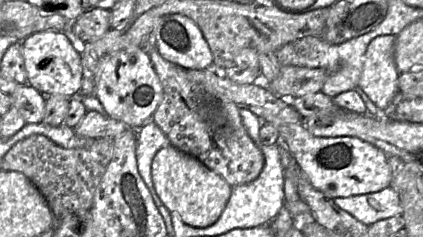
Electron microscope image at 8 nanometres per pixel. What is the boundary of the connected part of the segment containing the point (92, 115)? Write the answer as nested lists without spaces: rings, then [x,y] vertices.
[[[87,111],[74,131],[76,135],[88,139],[113,139],[128,128],[124,122],[113,119],[106,114]]]

